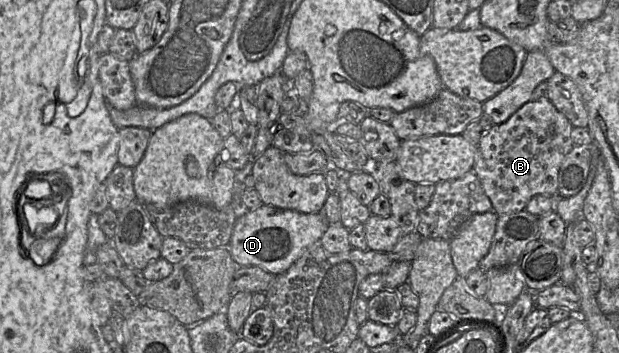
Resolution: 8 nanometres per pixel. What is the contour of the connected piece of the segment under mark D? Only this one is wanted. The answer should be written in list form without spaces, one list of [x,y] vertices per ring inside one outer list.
[[[262,205],[240,214],[233,226],[228,249],[233,260],[242,266],[256,266],[277,275],[285,272],[329,227],[324,215],[304,214],[289,209]]]

